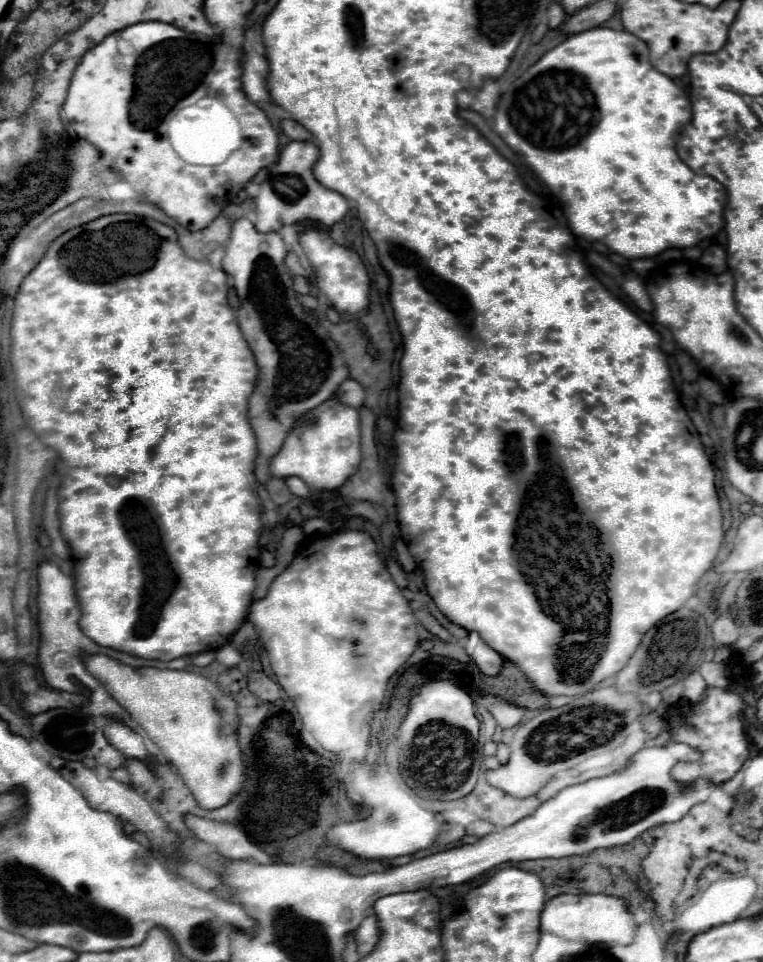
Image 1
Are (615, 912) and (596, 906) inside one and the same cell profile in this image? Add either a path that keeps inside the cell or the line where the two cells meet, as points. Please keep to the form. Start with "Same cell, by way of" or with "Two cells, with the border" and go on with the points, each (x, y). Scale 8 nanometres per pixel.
Same cell, by way of (603, 914)

